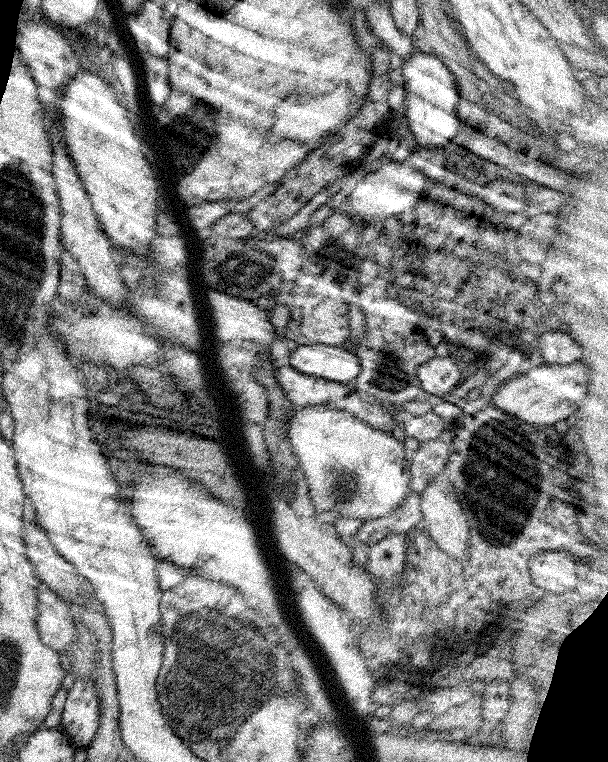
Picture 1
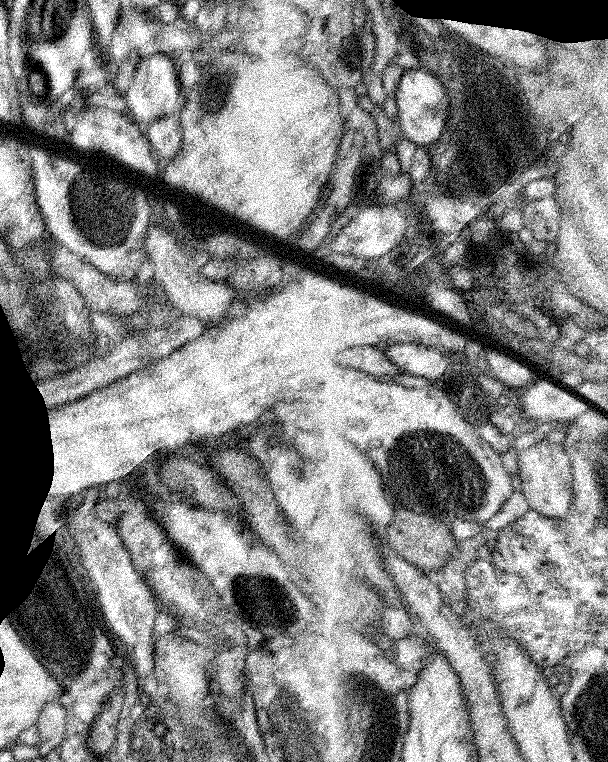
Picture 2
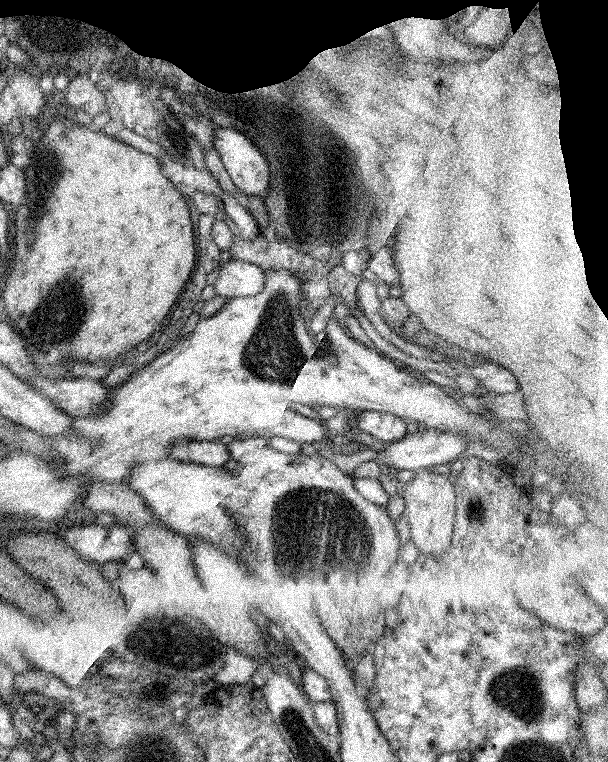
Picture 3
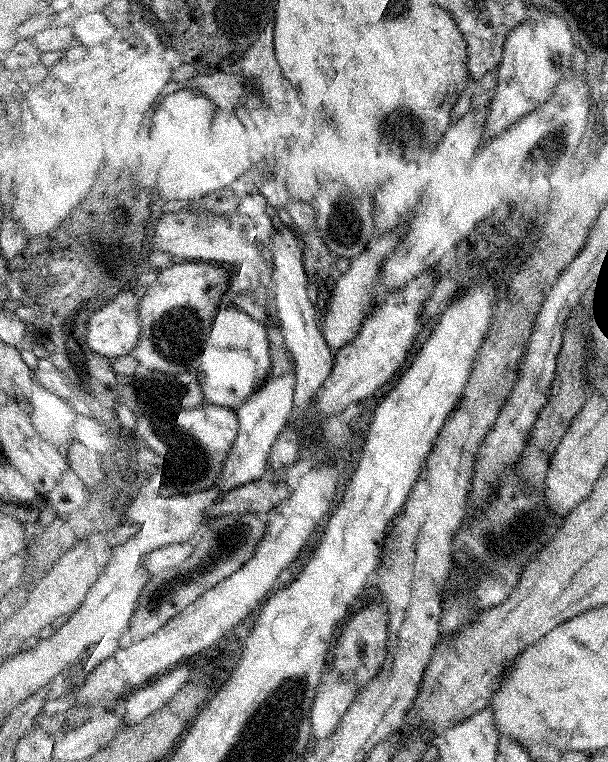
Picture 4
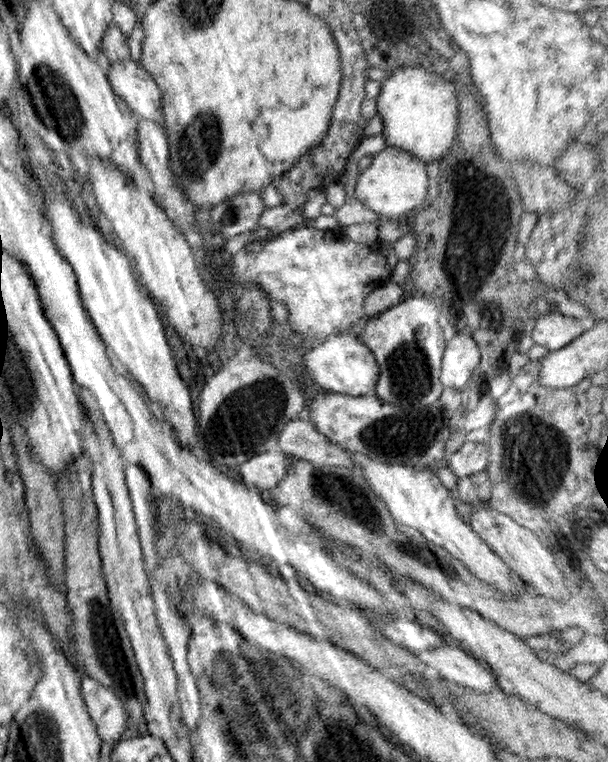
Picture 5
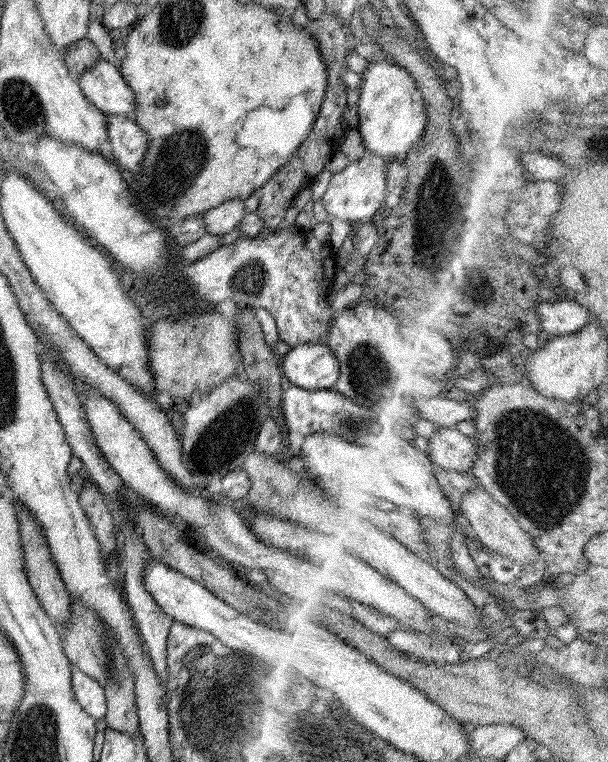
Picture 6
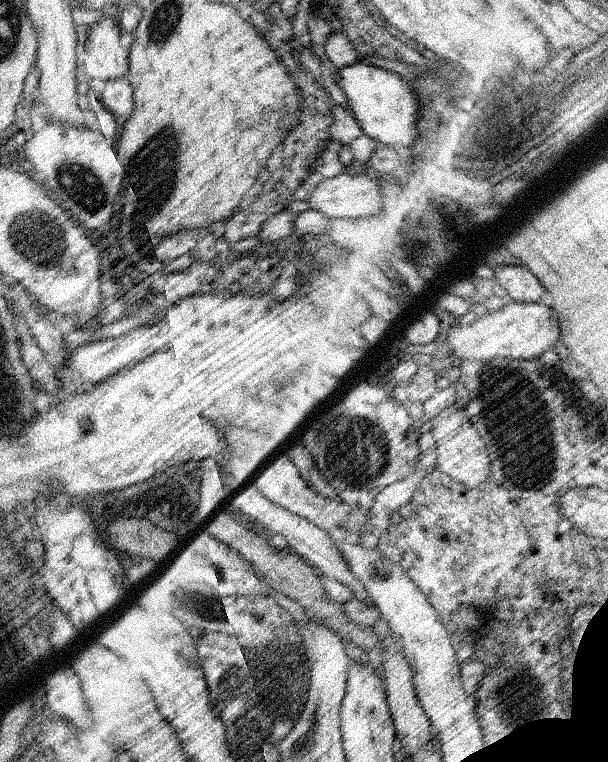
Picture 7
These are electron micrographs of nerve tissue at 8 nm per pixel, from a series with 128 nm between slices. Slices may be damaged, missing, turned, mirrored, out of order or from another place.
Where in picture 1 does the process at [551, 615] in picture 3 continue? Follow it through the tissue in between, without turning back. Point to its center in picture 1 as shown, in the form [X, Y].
[554, 572]

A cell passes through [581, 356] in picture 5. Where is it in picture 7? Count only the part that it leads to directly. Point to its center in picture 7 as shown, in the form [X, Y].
[521, 332]

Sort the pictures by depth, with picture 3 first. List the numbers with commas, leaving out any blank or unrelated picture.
3, 2, 7, 1, 6, 5, 4

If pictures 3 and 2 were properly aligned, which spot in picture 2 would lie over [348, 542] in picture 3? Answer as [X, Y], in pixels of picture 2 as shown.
[456, 480]

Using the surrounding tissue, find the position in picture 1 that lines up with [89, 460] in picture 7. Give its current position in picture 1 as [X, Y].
[87, 343]

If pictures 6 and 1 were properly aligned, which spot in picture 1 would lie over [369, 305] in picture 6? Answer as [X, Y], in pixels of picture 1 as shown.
[410, 297]

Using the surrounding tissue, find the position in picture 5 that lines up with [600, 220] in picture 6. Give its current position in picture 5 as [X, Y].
[603, 232]

